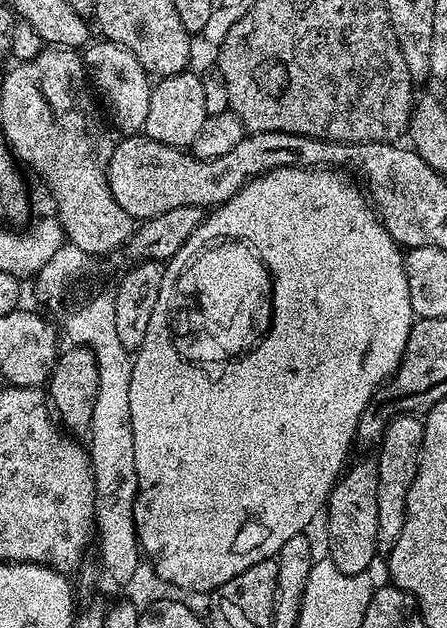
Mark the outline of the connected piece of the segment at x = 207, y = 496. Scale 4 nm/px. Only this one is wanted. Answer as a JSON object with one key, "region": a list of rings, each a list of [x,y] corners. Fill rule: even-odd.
{"region":[[[286,166],[271,170],[260,178],[251,179],[229,201],[214,207],[204,217],[202,224],[195,229],[195,234],[189,236],[183,247],[168,258],[163,266],[161,288],[157,292],[157,304],[153,304],[153,313],[145,331],[145,341],[141,343],[139,350],[134,351],[131,359],[129,416],[133,420],[133,460],[139,490],[132,510],[136,540],[142,557],[146,561],[148,558],[155,565],[155,574],[161,581],[168,582],[179,590],[192,590],[195,594],[206,595],[221,588],[221,584],[233,580],[233,576],[245,572],[245,568],[253,568],[253,564],[274,558],[281,544],[285,544],[285,540],[304,533],[308,529],[306,526],[318,514],[320,517],[332,488],[345,469],[347,453],[355,442],[355,429],[361,420],[361,412],[365,412],[365,404],[369,404],[376,390],[395,373],[399,361],[403,358],[413,321],[409,280],[403,267],[405,254],[399,243],[393,240],[393,236],[389,236],[389,232],[380,222],[368,195],[358,185],[355,187],[343,174],[346,173],[339,168],[323,168],[316,172],[311,168]],[[201,238],[208,238],[211,244],[215,244],[218,238],[244,238],[255,245],[252,246],[254,253],[258,254],[271,273],[271,327],[260,338],[254,350],[211,369],[183,359],[186,357],[175,346],[173,330],[169,325],[169,311],[176,295],[175,285],[179,282],[179,275],[186,272],[187,267],[201,253]]]}

